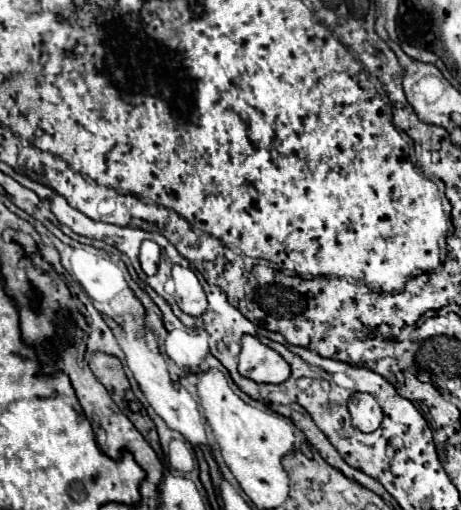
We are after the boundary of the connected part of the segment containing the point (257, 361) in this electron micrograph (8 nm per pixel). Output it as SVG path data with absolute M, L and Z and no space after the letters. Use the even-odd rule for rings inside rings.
M245 335L239 353L239 373L255 383L285 383L291 377L289 363L257 337Z

